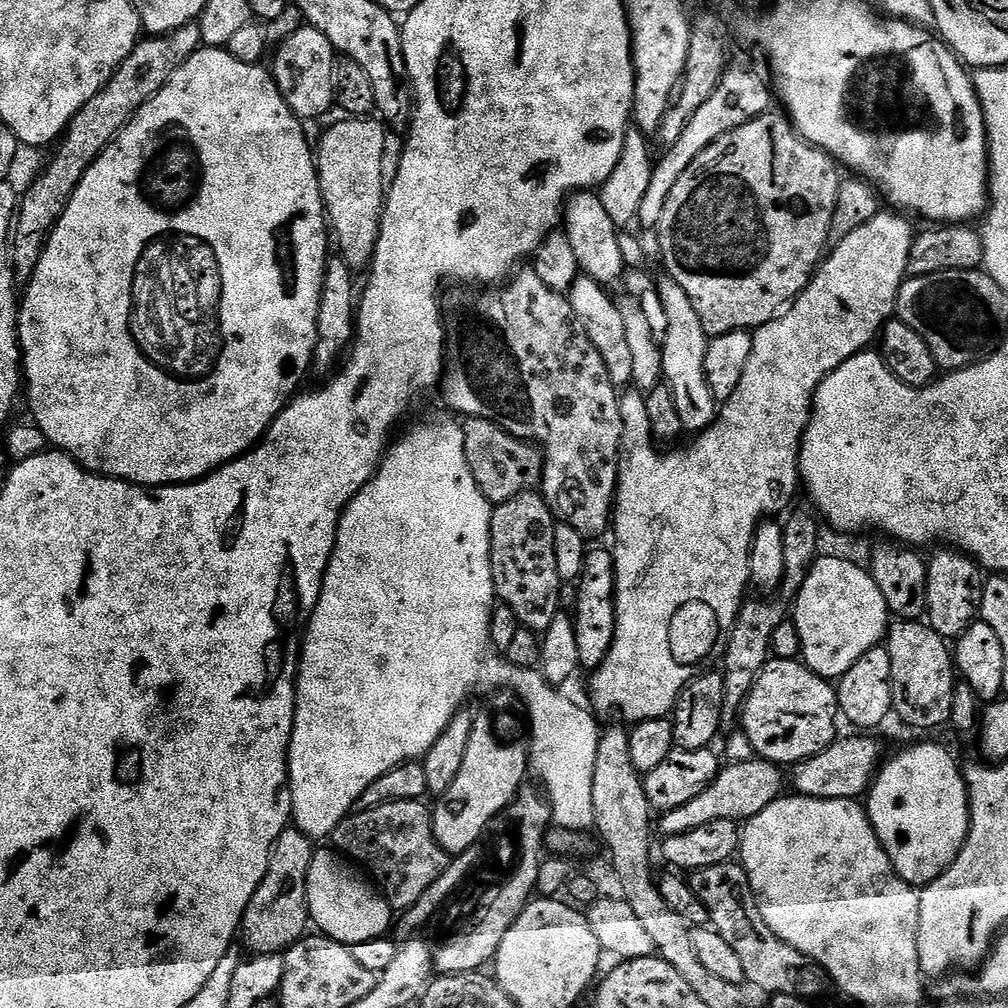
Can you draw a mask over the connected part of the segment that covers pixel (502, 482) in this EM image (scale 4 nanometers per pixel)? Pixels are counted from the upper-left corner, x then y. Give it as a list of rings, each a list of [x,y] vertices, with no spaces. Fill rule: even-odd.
[[[477,416],[465,419],[462,427],[470,474],[474,474],[474,482],[478,482],[478,490],[482,490],[489,504],[495,506],[506,502],[518,494],[533,491],[541,483],[544,458],[539,448],[529,444],[527,440],[514,438],[494,422]]]

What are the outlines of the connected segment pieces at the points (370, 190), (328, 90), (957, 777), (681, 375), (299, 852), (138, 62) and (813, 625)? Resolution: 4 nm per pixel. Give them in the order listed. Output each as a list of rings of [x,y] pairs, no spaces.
[[[340,118],[340,121],[329,130],[328,133],[321,135],[318,140],[318,147],[315,149],[314,156],[316,162],[316,173],[320,179],[320,193],[324,195],[324,211],[326,213],[327,223],[330,225],[331,231],[334,233],[334,240],[340,243],[339,255],[354,270],[364,270],[372,263],[372,255],[376,249],[378,242],[378,234],[380,233],[380,219],[384,213],[384,198],[386,195],[386,176],[384,180],[384,151],[388,148],[388,136],[385,125],[376,118]]]
[[[302,26],[296,33],[290,34],[275,49],[276,61],[270,64],[272,76],[276,79],[278,90],[282,94],[282,98],[290,106],[290,110],[295,116],[300,117],[304,122],[319,121],[319,116],[327,114],[336,104],[336,61],[338,53],[333,48],[330,38],[326,38],[326,34],[322,34],[316,28],[311,26]]]
[[[916,744],[913,748],[904,748],[892,761],[885,763],[881,767],[873,785],[866,793],[866,811],[870,822],[874,826],[874,830],[878,834],[878,838],[882,842],[882,846],[886,850],[886,854],[890,858],[890,862],[894,866],[894,870],[906,883],[913,886],[923,886],[929,884],[934,878],[941,876],[944,871],[954,862],[954,858],[958,858],[958,854],[962,850],[962,846],[968,837],[970,830],[970,806],[968,805],[968,784],[964,780],[964,774],[961,765],[956,765],[956,760],[943,748],[940,744]]]
[[[664,274],[661,277],[654,284],[654,291],[662,298],[662,306],[666,309],[666,338],[662,342],[663,383],[674,394],[684,432],[699,434],[705,432],[718,415],[718,401],[710,390],[710,382],[706,382],[706,350],[710,337],[706,330],[702,330],[702,318],[698,318],[698,310],[694,310],[694,302],[690,302],[686,290],[682,290],[672,276]]]
[[[295,826],[284,829],[272,848],[272,857],[266,874],[250,898],[250,906],[244,911],[242,940],[248,943],[248,952],[257,956],[274,956],[297,944],[309,927],[308,871],[312,861],[314,841]]]
[[[193,22],[182,26],[178,30],[169,32],[167,36],[154,36],[141,39],[136,49],[118,66],[116,73],[106,82],[104,88],[78,110],[78,114],[68,124],[68,127],[59,141],[56,153],[52,156],[52,161],[48,164],[48,169],[33,182],[28,188],[28,193],[23,193],[22,199],[18,204],[18,211],[14,221],[14,239],[10,244],[10,255],[12,257],[12,266],[16,274],[16,283],[20,286],[26,286],[42,258],[42,250],[48,244],[48,236],[54,230],[54,226],[62,218],[74,190],[78,190],[78,182],[94,166],[94,162],[114,142],[114,138],[124,127],[132,121],[138,114],[138,110],[186,62],[200,51],[200,25]]]
[[[821,555],[812,565],[795,598],[794,619],[798,638],[802,638],[803,663],[829,682],[839,681],[862,654],[881,647],[890,627],[886,598],[882,598],[882,590],[878,590],[871,571],[840,556]]]

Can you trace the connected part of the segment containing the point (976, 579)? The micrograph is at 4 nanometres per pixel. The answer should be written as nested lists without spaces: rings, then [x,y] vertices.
[[[948,546],[936,551],[940,550],[941,552],[933,554],[932,560],[930,556],[927,561],[926,623],[944,640],[955,642],[966,634],[966,630],[970,630],[970,626],[975,624],[979,617],[986,573],[973,557]]]

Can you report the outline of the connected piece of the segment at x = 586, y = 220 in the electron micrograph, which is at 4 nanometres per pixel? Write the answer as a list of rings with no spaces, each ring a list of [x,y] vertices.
[[[595,191],[574,192],[568,197],[562,209],[562,231],[566,238],[570,238],[570,247],[578,257],[583,275],[605,286],[612,286],[620,275],[625,274],[623,252],[618,246],[619,231]]]

